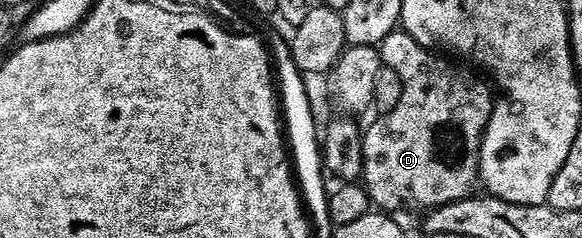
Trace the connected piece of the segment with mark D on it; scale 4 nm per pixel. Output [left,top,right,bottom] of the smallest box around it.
[360,28,495,212]

